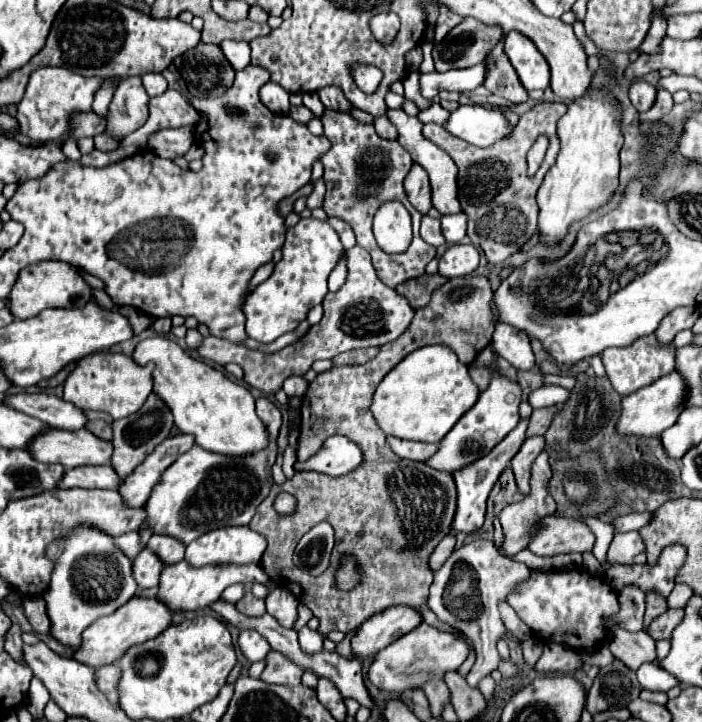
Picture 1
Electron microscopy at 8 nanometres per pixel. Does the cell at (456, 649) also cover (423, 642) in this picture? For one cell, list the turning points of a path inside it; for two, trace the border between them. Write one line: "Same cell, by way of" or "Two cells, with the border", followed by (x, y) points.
Same cell, by way of (449, 652)

